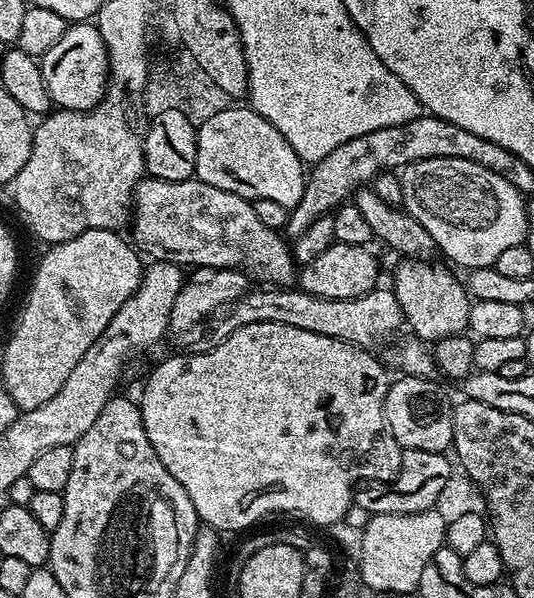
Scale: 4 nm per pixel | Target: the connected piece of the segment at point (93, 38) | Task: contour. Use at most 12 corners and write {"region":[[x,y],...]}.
{"region":[[92,21],[66,25],[40,59],[50,103],[90,110],[109,85]]}

